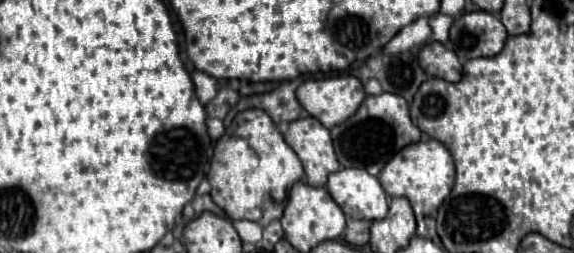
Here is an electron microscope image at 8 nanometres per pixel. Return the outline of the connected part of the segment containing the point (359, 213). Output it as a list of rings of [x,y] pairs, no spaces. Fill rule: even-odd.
[[[341,169],[331,173],[327,189],[347,217],[375,221],[383,219],[389,211],[387,193],[379,179],[365,169]]]

